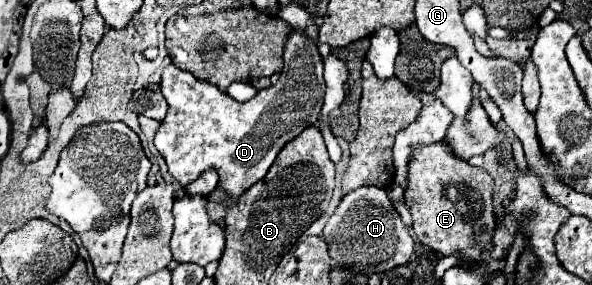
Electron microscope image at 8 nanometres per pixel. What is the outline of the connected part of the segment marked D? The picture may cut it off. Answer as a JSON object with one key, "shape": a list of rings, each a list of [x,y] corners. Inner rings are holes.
{"shape":[[[291,29],[283,51],[283,63],[277,83],[257,91],[247,103],[231,99],[227,93],[219,91],[217,85],[201,81],[189,71],[177,69],[173,63],[163,69],[161,93],[169,103],[169,113],[155,133],[155,147],[163,155],[169,173],[183,189],[205,169],[215,167],[219,185],[235,199],[265,177],[287,141],[295,139],[309,125],[315,125],[325,95],[323,61],[317,43],[301,29]]]}

